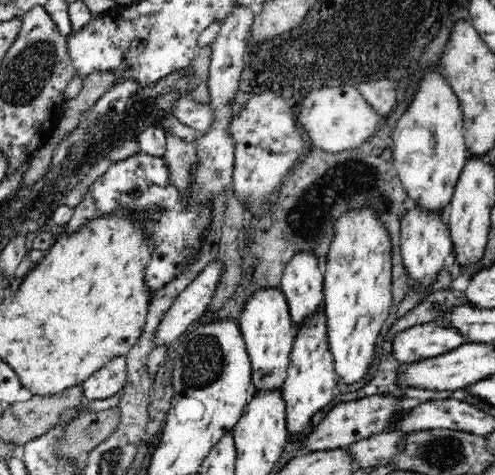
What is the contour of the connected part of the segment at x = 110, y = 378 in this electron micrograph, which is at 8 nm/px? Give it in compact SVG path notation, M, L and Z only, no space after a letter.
M126 357L111 359L101 370L82 383L84 397L89 400L111 397L122 389L126 379Z

